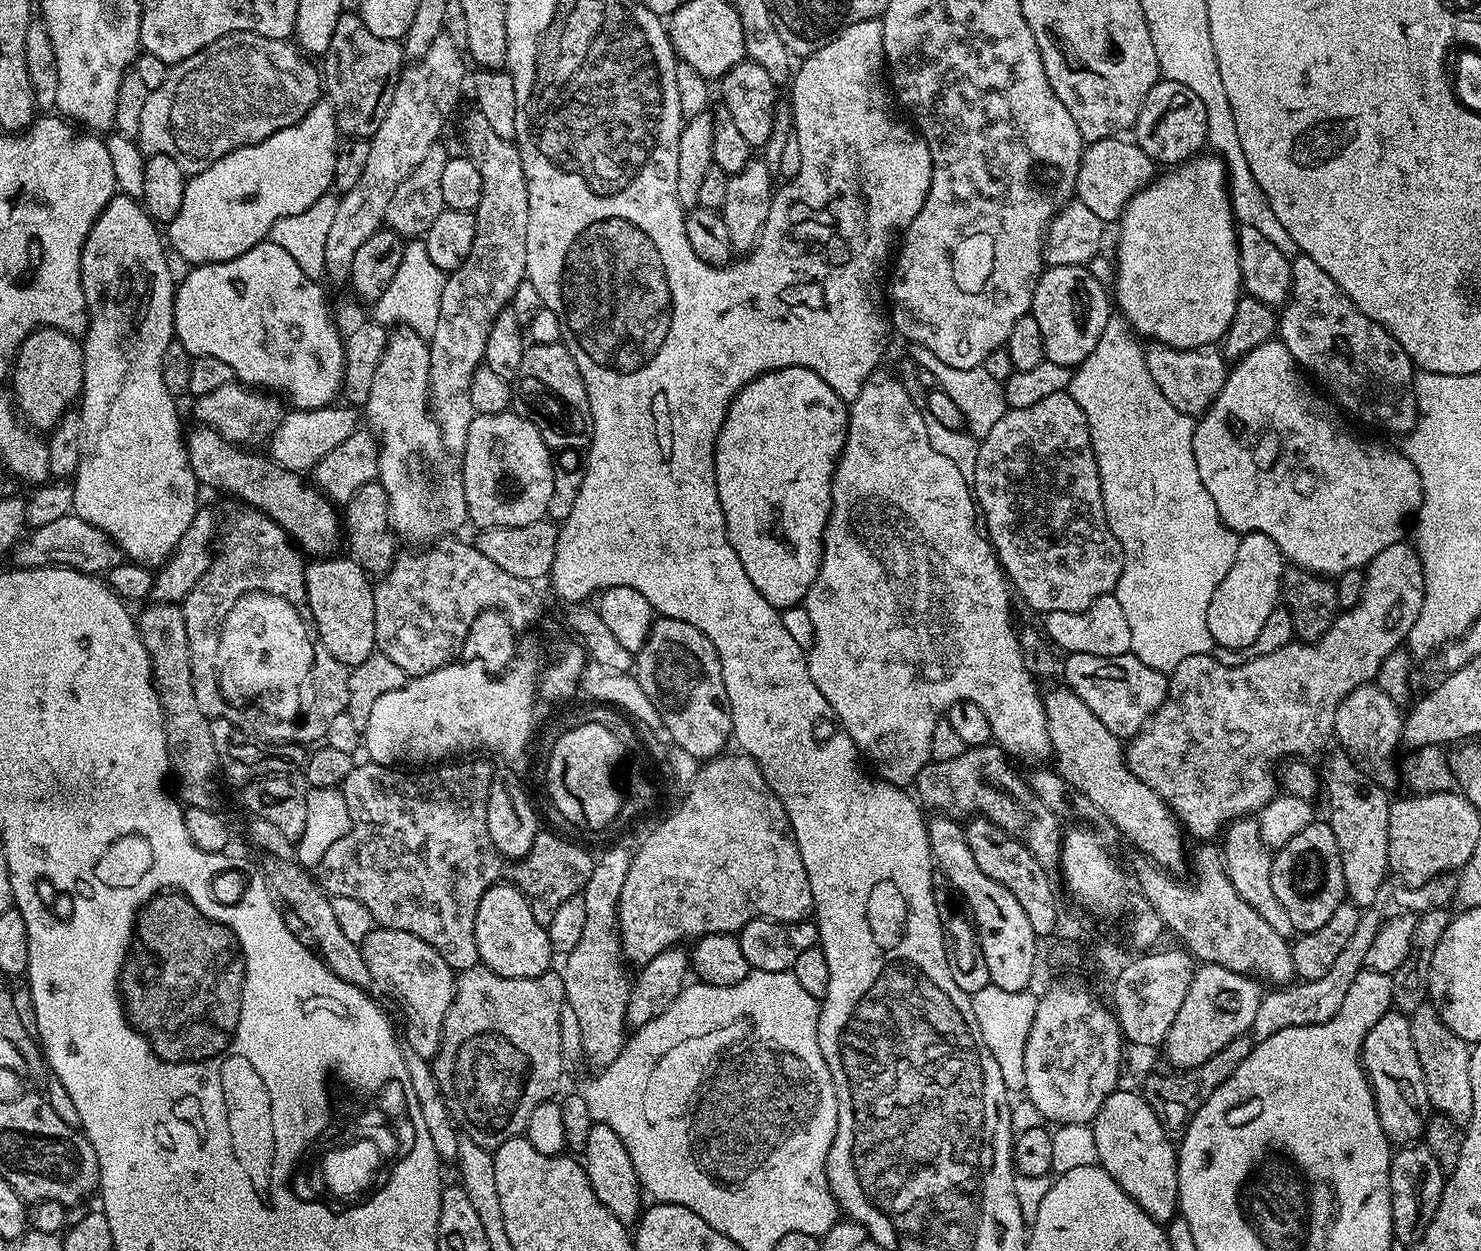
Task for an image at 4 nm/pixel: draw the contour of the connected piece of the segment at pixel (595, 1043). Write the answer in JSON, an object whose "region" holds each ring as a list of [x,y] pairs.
{"region":[[[612,848],[595,857],[592,873],[582,893],[586,902],[586,923],[582,929],[582,938],[578,946],[574,946],[574,950],[563,957],[564,999],[578,1014],[583,1059],[588,1059],[596,1070],[610,1066],[610,1062],[622,1054],[630,1032],[626,1002],[632,985],[630,972],[629,976],[627,972],[629,969],[620,950],[616,907],[631,861],[632,852],[624,848]]]}

